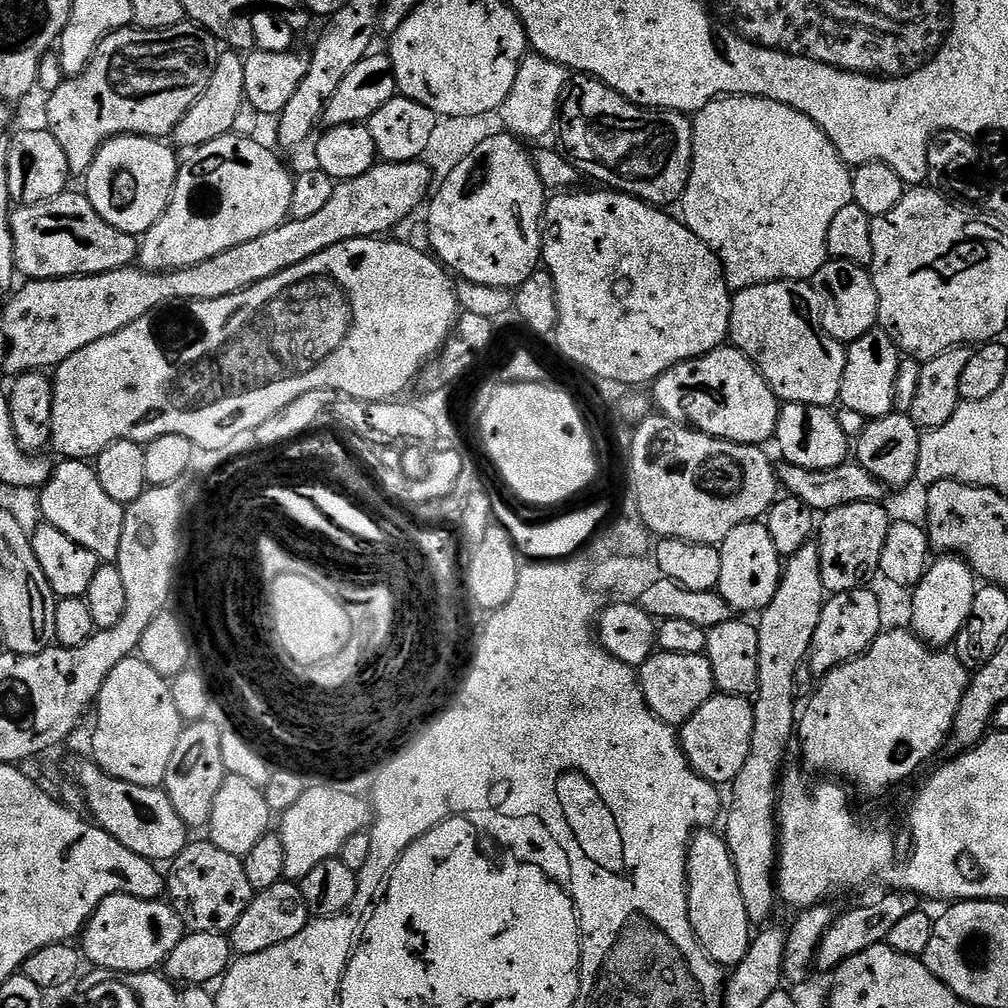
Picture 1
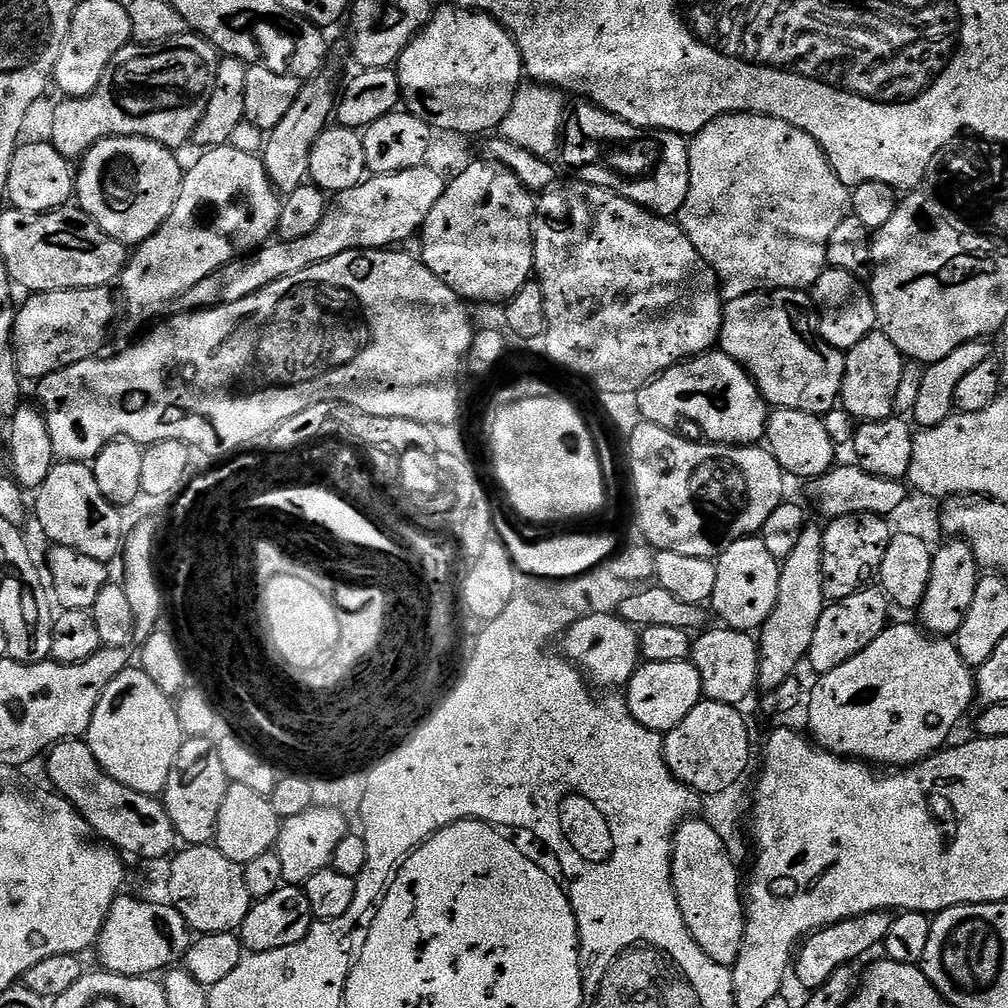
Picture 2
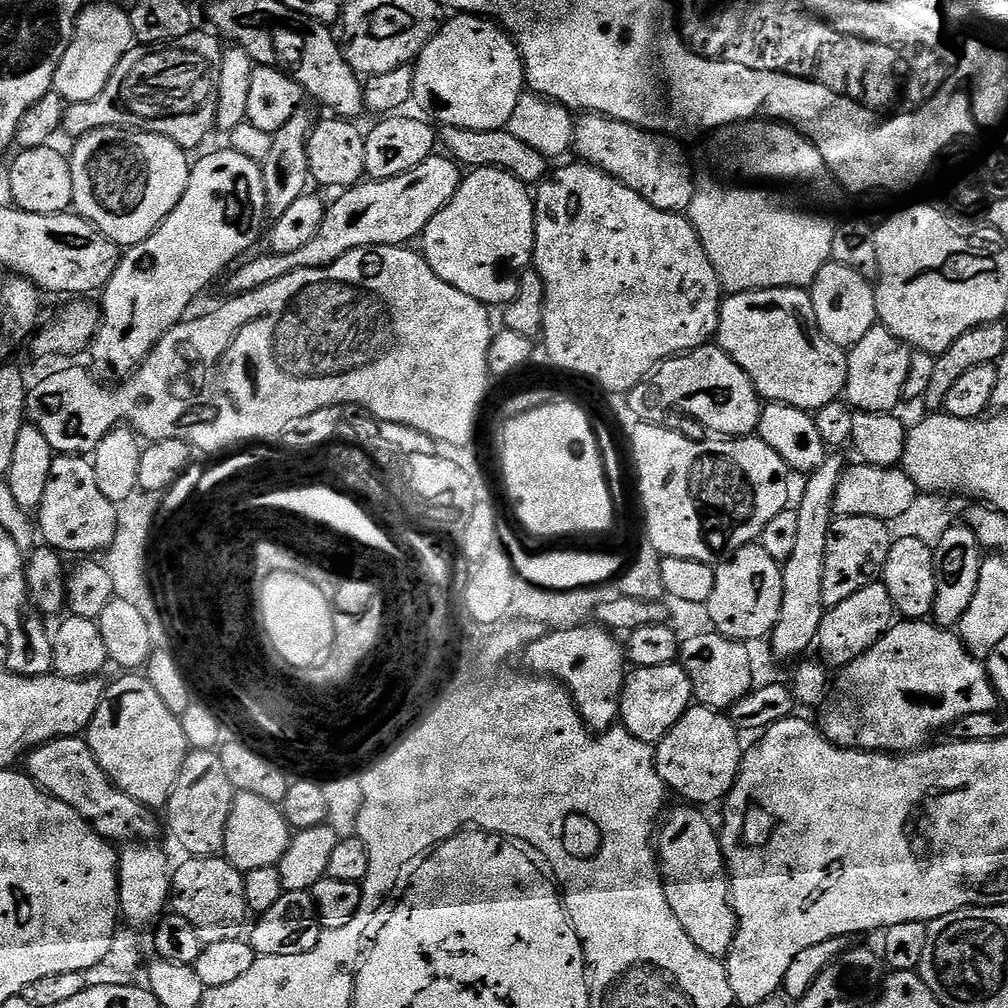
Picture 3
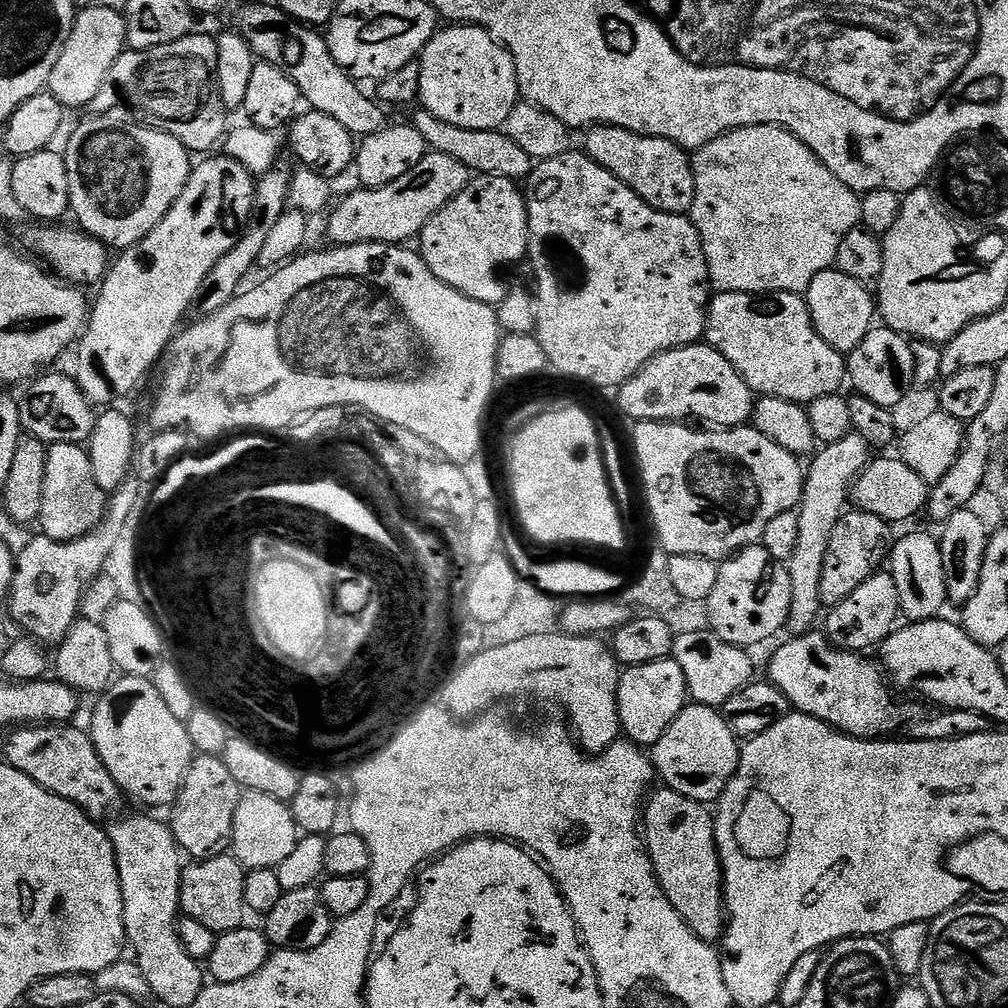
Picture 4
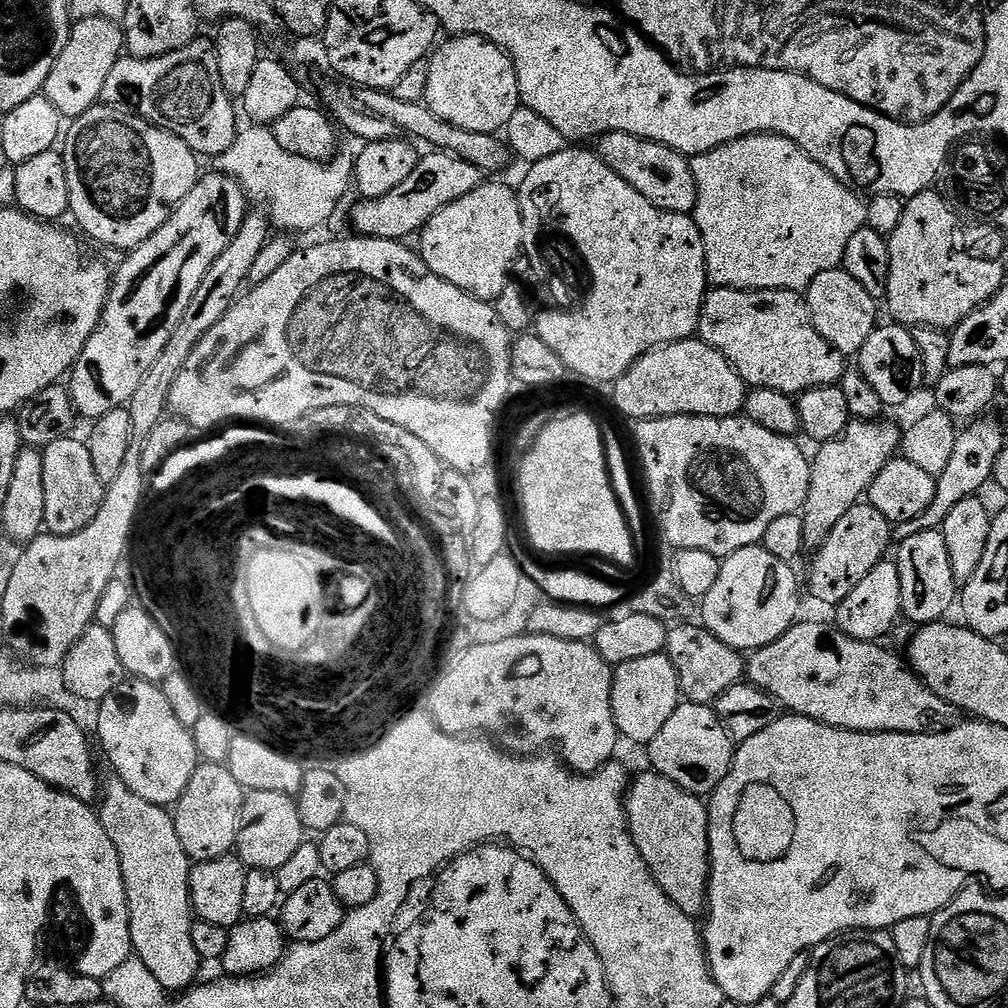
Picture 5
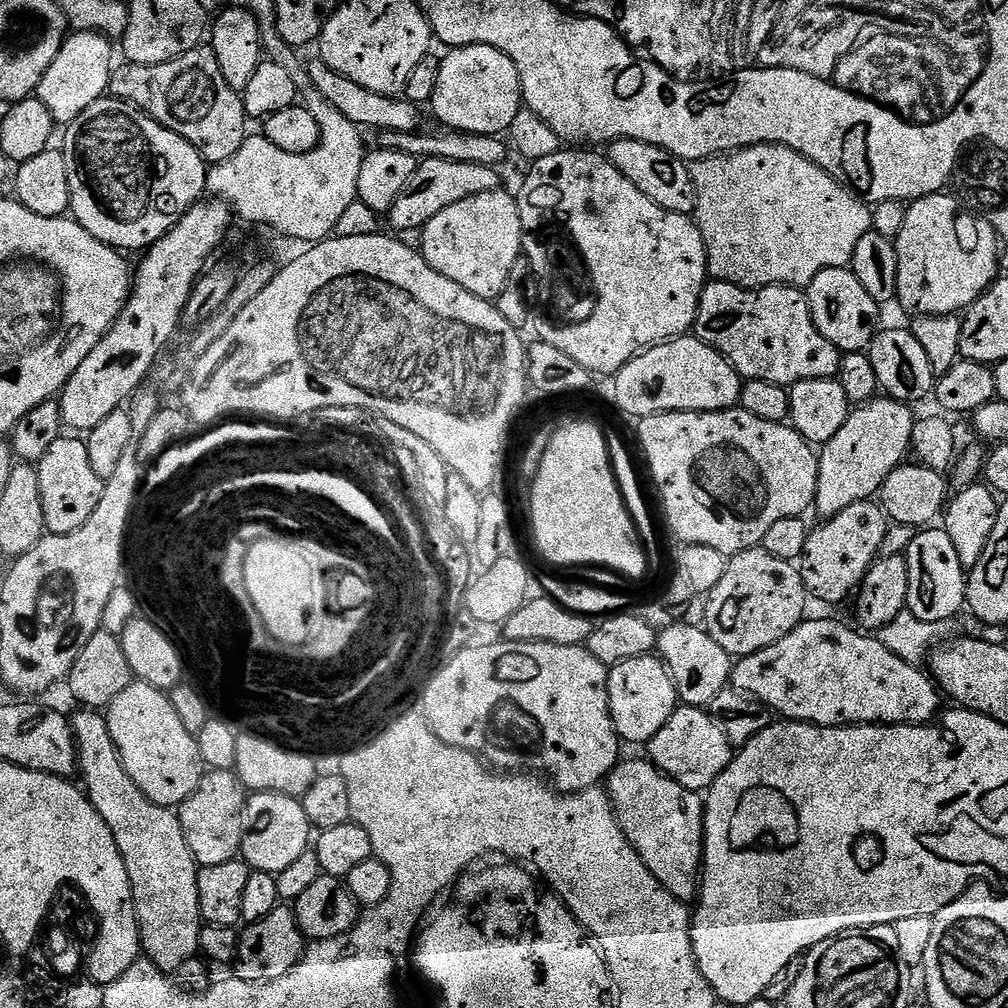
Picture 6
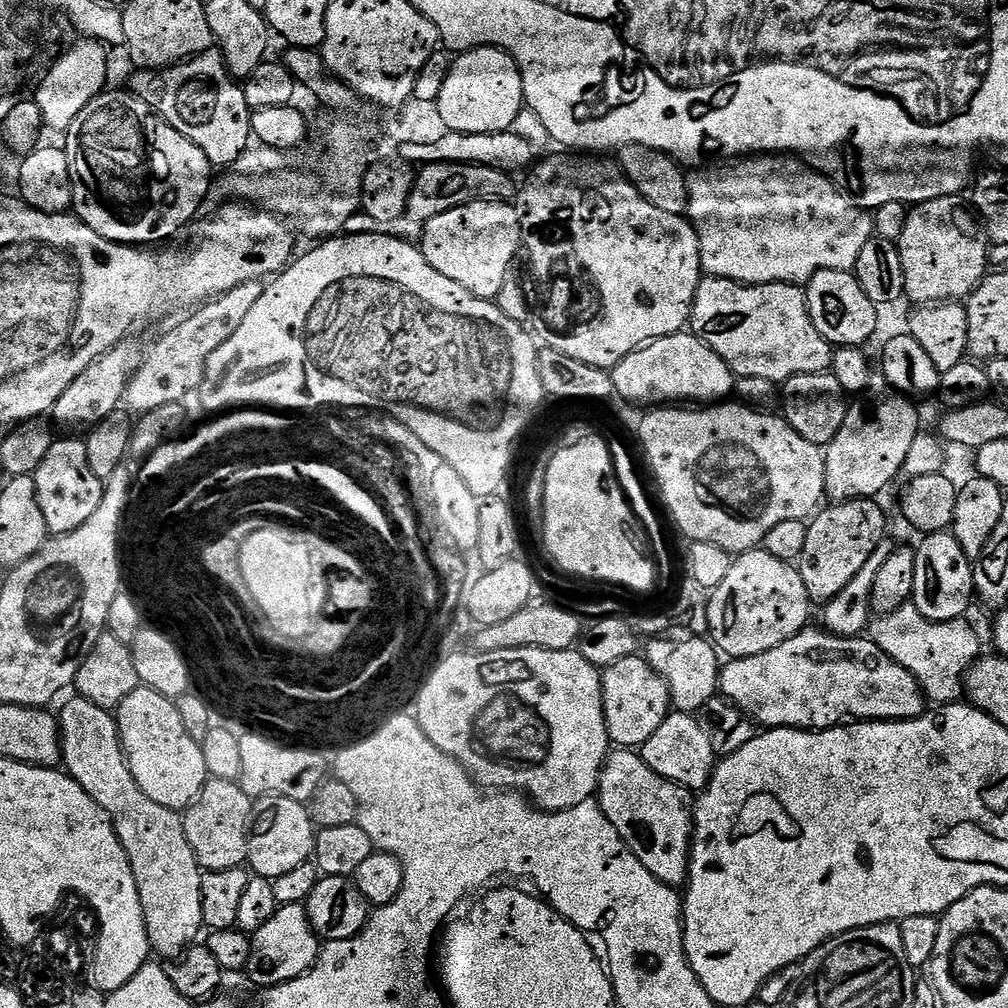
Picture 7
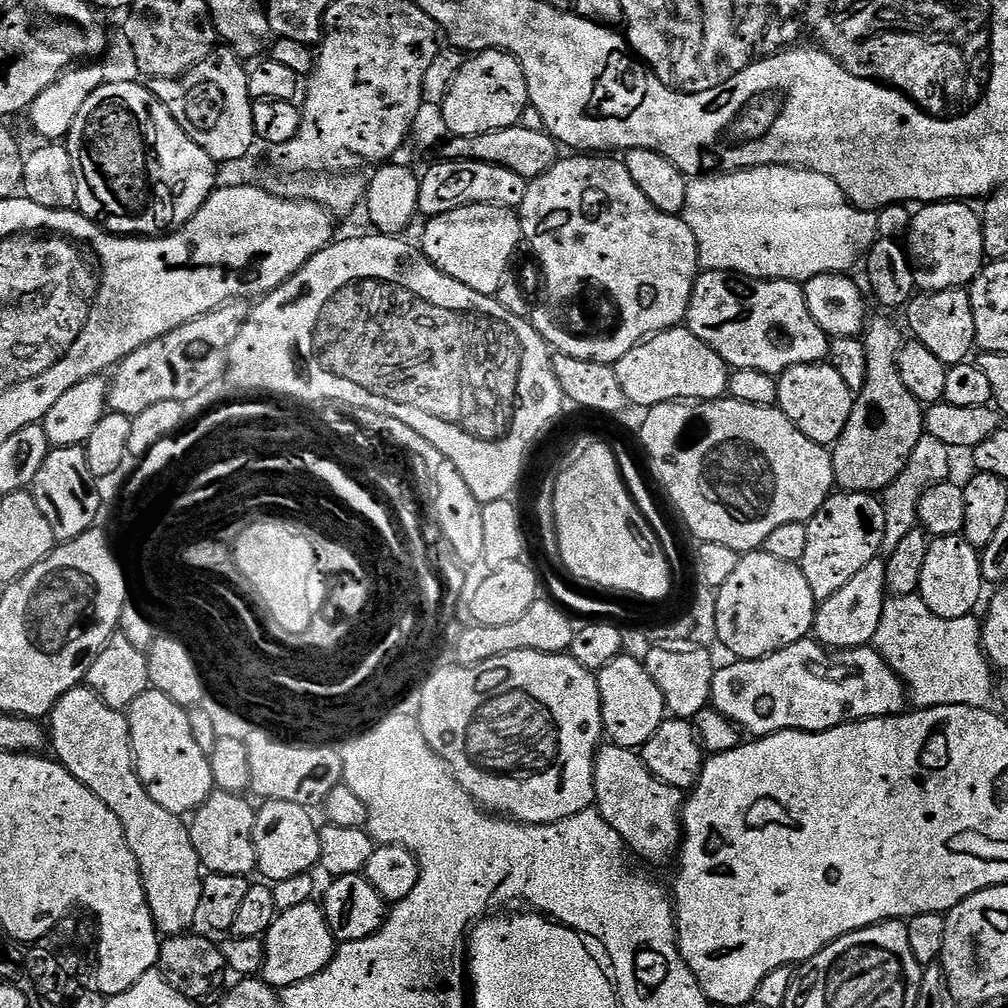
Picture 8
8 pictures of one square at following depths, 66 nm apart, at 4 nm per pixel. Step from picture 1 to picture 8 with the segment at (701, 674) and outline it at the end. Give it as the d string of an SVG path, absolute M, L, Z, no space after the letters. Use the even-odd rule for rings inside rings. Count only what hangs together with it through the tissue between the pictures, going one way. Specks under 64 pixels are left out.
M631 654L616 656L600 669L598 679L604 736L611 743L623 748L643 749L644 743L656 733L658 726L662 726L666 719L662 690L658 690L654 678L650 678L650 674L645 670L643 659Z

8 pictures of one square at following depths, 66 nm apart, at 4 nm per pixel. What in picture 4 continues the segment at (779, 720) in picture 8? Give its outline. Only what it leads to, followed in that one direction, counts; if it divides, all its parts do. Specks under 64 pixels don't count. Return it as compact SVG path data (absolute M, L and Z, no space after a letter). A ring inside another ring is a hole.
M809 630L788 638L792 640L786 641L768 664L767 679L786 694L795 711L805 712L849 736L861 738L896 734L899 728L905 728L909 737L918 740L949 740L955 736L989 731L989 717L974 710L941 710L916 698L899 700L889 677L877 661L875 664L860 652L837 648L823 631L816 631Z

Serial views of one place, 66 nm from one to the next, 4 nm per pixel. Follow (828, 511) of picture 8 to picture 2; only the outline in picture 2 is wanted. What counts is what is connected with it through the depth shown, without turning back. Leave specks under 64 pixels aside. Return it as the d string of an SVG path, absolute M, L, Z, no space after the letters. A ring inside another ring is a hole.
M854 514L837 520L828 520L823 533L822 590L825 601L850 598L850 594L859 592L871 581L868 580L871 576L873 579L879 573L882 558L886 558L886 550L893 538L893 532L885 517Z

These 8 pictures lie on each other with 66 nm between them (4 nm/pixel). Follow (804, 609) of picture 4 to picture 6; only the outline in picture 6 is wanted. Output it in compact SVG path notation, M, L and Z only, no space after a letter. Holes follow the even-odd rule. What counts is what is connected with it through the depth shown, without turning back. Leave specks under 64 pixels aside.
M873 398L853 407L846 426L819 449L818 486L814 512L820 518L842 514L846 506L871 500L890 478L894 469L905 463L912 446L912 431L916 425L913 409L900 400Z

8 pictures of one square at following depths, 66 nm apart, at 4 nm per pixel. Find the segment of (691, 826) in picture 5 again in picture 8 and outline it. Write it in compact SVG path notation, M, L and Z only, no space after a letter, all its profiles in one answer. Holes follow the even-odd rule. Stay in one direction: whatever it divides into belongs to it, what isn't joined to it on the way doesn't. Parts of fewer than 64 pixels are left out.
M611 742L596 753L594 766L595 807L618 830L625 845L652 864L664 864L675 857L682 843L682 813L685 793L662 782L644 764L643 755Z

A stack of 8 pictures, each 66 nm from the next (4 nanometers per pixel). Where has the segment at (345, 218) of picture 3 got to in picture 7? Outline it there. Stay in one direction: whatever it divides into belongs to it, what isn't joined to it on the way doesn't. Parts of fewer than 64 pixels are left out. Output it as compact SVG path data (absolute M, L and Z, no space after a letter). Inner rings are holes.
M425 164L416 172L416 185L408 199L406 216L418 219L427 224L430 218L438 218L438 214L446 214L446 210L454 210L472 200L511 201L517 195L518 184L506 172L499 172L490 166L477 164Z

